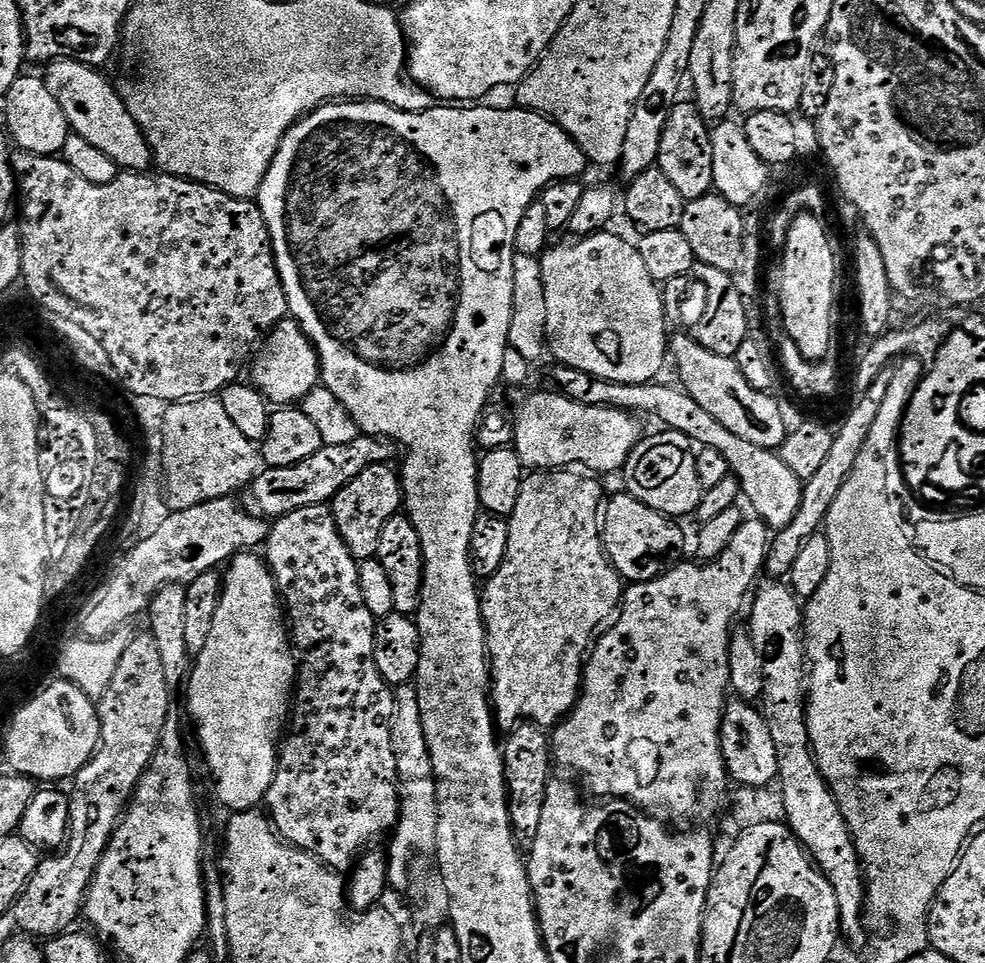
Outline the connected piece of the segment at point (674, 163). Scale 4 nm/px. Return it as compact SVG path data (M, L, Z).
M680 102L671 109L664 126L658 168L664 171L661 172L663 179L671 181L685 201L697 200L713 191L715 176L711 131L695 103Z

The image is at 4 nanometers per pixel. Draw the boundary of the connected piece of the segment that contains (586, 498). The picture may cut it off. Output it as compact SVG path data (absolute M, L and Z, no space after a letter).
M580 470L533 471L531 474L525 475L522 494L518 498L518 506L514 506L512 515L507 517L510 542L506 550L506 558L498 571L493 576L487 577L485 584L488 585L483 585L482 595L480 597L480 609L482 610L482 618L484 619L484 632L488 635L488 655L490 657L490 671L492 673L490 699L492 701L495 723L501 729L508 728L507 730L512 730L525 722L531 722L545 730L559 725L572 712L576 707L577 701L580 699L582 685L584 684L586 657L589 655L598 633L621 611L622 601L626 596L626 581L616 571L615 565L612 564L611 558L608 557L604 549L602 501L605 499L605 496L603 490L600 489L599 482L596 480L599 479L595 475L585 474Z

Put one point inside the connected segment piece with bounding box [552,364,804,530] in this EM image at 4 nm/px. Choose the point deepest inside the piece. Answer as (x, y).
(774, 491)

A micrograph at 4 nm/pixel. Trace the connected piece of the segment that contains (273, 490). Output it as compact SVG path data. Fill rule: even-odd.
M360 434L348 445L325 444L318 454L310 454L310 458L294 466L265 467L250 485L252 504L257 508L255 511L264 518L279 518L306 506L327 505L350 481L358 478L362 470L375 464L388 464L392 447L394 444L391 439Z

